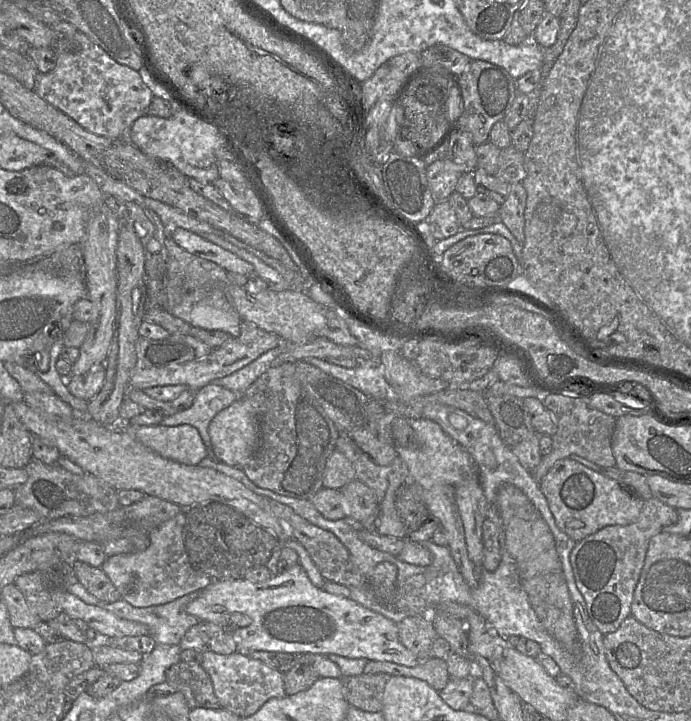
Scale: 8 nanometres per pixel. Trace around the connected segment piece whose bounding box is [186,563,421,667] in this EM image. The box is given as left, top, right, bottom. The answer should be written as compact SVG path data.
M300 563L281 575L258 583L245 579L213 581L187 605L186 612L201 622L222 626L233 636L241 653L335 654L353 659L387 661L406 667L421 663L401 643L397 623L349 597L317 588Z

